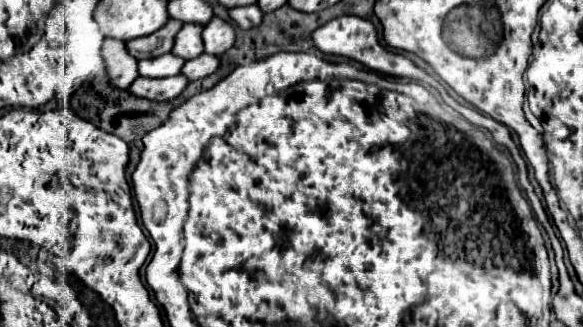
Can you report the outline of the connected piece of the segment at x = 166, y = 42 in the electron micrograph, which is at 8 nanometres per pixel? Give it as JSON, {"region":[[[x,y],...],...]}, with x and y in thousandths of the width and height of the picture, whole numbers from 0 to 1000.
{"region":[[[293,58],[269,101],[259,101],[259,107],[218,125],[218,144],[238,180],[262,180],[262,174],[273,174],[280,162],[293,162],[297,138],[300,138],[300,113],[314,89],[314,76],[317,70],[307,64],[307,58]]]}

